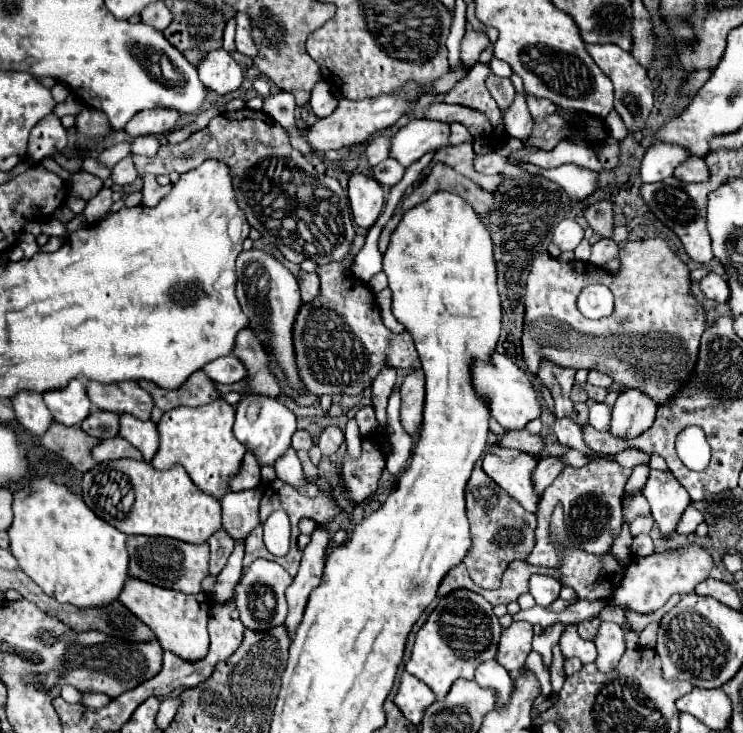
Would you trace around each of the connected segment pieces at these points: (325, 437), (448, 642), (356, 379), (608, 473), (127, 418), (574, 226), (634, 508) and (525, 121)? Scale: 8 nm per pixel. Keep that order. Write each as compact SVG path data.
M327 427L327 429L321 433L321 437L319 437L319 441L317 441L317 447L321 449L323 457L333 457L335 451L341 447L343 441L345 441L345 437L343 437L343 433L341 433L337 427Z
M465 589L451 593L441 599L437 609L417 633L417 641L405 669L427 683L437 699L443 699L457 679L473 679L475 667L497 655L499 637L499 619L493 615L493 607L481 595Z
M357 233L349 249L349 259L317 267L321 293L315 301L301 307L295 321L293 335L299 375L303 375L307 389L319 397L323 393L359 395L373 383L385 365L395 369L421 369L421 361L413 347L411 335L407 331L399 335L391 333L381 321L379 305L371 287L357 277L347 275L363 243L365 233Z
M605 459L591 461L589 465L585 465L581 469L565 467L563 475L559 475L541 497L539 511L537 511L539 523L537 523L537 531L535 531L537 543L535 543L535 549L531 553L531 559L527 559L527 563L539 565L539 567L559 567L561 551L555 545L555 541L551 541L551 535L549 535L551 511L555 509L557 503L563 505L565 531L567 531L571 543L587 553L605 555L611 549L613 539L619 535L621 525L623 525L621 493L623 493L623 487L625 487L629 475L631 475L631 469L623 469L619 463L605 461Z
M121 415L119 435L133 447L137 447L143 453L145 461L151 461L159 449L159 431L153 421L141 421L131 419L131 415Z
M563 219L553 231L553 241L561 251L573 251L583 241L583 227L573 219Z
M639 493L639 495L635 495L635 497L631 497L631 499L627 501L627 507L623 509L623 513L625 513L627 521L633 521L633 519L639 517L639 515L651 513L651 509L647 507L647 499L643 499L643 495Z
M515 93L513 103L503 111L503 121L505 121L509 137L515 137L515 139L523 141L531 133L533 119L531 119L531 113L527 109L525 95Z

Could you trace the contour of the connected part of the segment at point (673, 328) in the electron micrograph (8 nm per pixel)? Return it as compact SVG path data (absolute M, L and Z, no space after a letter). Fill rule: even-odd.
M643 239L629 241L619 251L621 269L619 273L609 273L603 267L583 261L559 261L547 251L541 253L531 267L525 293L525 325L523 325L523 359L533 375L537 375L539 361L549 359L561 367L575 369L599 369L609 375L621 387L635 387L649 395L655 405L665 405L681 391L689 381L699 355L699 339L707 329L707 317L695 297L689 295L691 275L689 267L677 257L675 251L663 239ZM591 283L601 283L615 295L615 311L607 319L591 321L577 309L579 291Z

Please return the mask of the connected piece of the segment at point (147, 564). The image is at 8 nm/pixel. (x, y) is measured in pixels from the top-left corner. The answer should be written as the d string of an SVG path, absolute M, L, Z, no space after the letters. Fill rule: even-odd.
M127 537L129 575L157 587L179 593L201 593L201 581L209 575L209 545L189 545L167 537Z

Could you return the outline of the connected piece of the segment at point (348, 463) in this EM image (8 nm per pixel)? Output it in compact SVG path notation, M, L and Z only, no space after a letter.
M363 439L363 455L359 459L345 457L343 483L347 487L347 497L353 505L367 501L375 491L379 477L385 469L385 455L379 447L379 439Z

